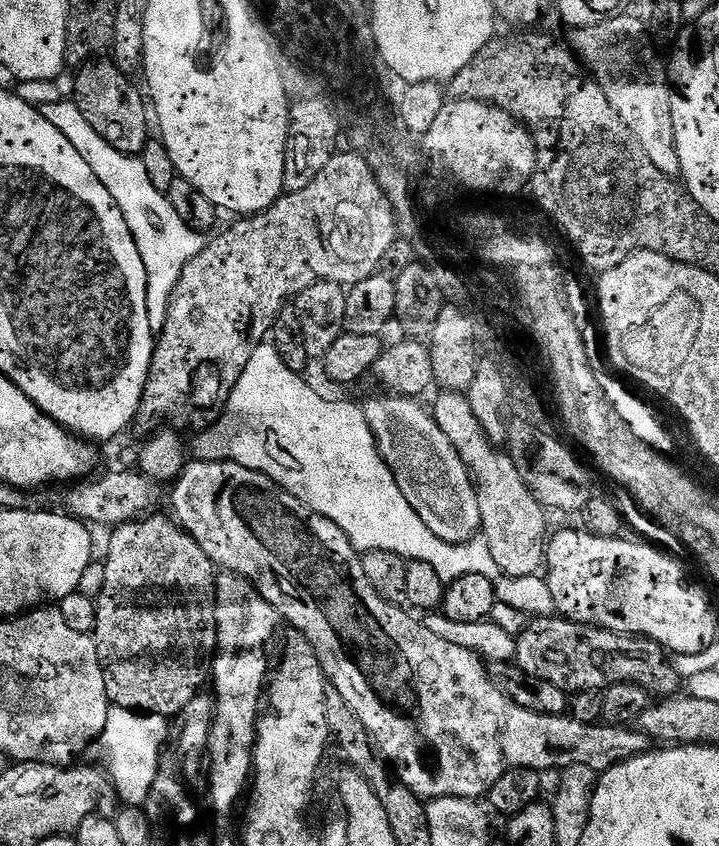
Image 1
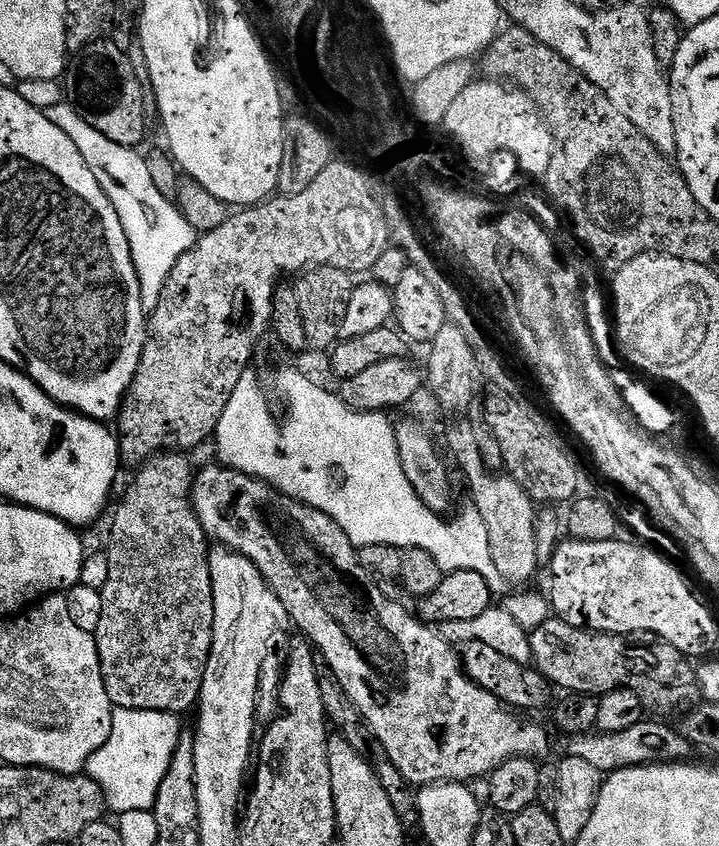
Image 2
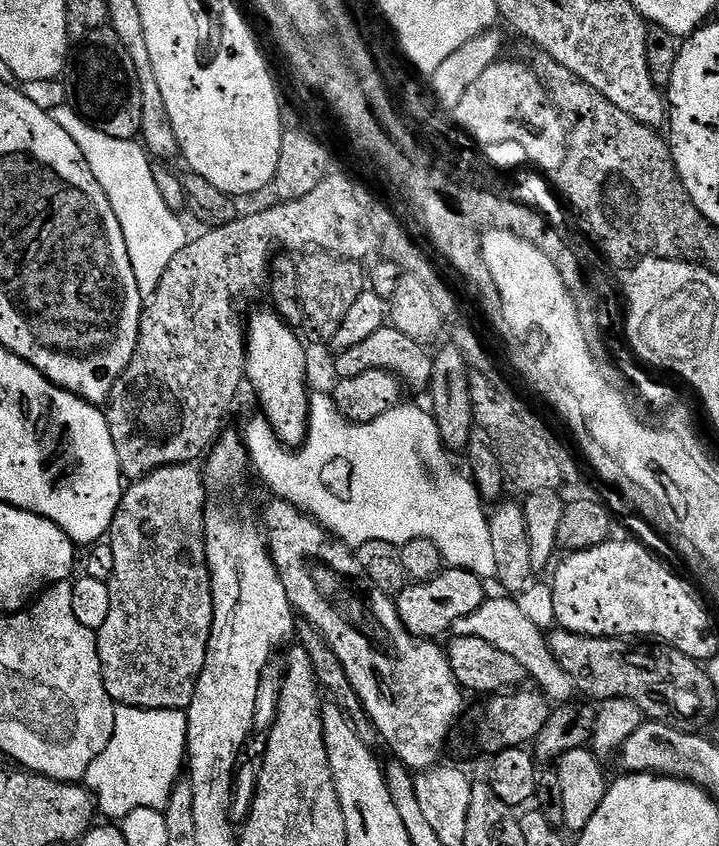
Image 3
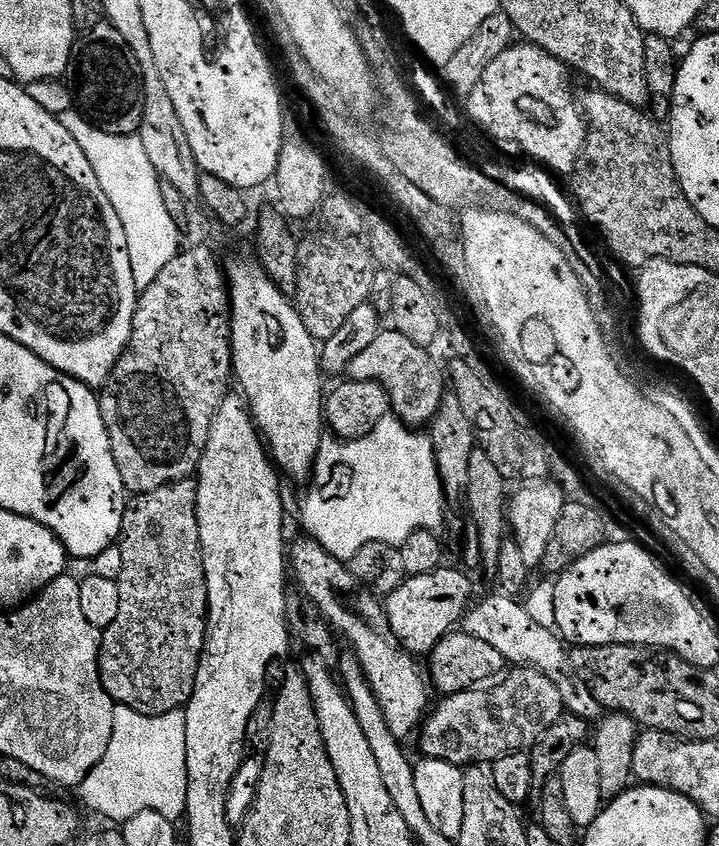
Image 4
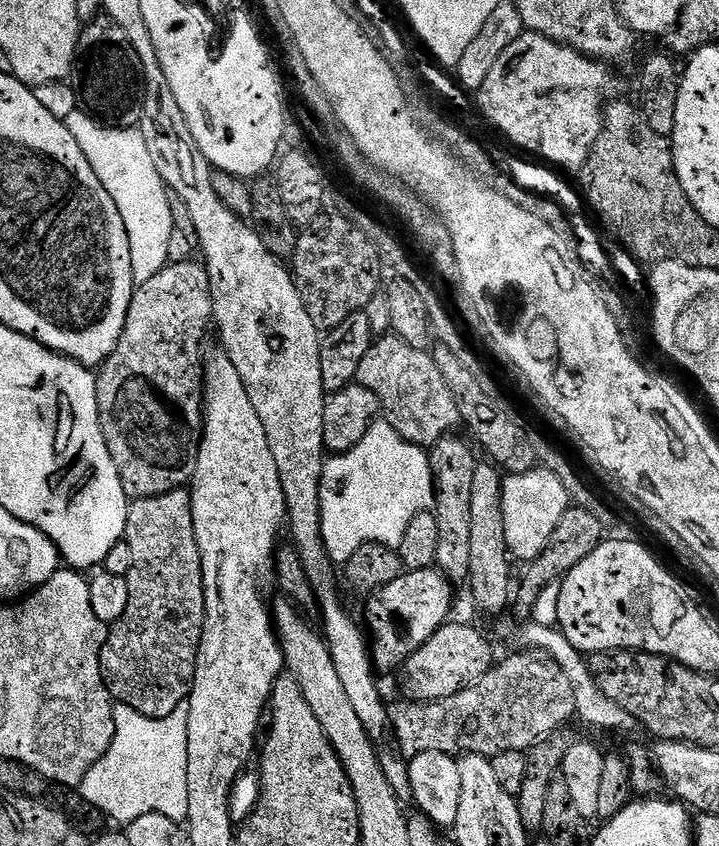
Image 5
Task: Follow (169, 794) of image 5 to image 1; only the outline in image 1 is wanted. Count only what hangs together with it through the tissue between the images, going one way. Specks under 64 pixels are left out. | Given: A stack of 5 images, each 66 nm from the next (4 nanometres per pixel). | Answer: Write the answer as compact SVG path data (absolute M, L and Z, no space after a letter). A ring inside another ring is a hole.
M109 707L106 726L96 739L94 753L95 763L108 773L116 794L124 806L147 805L148 795L157 776L160 775L162 761L160 755L164 752L164 743L170 740L169 721L163 716L150 716L143 712L131 712L125 708Z

